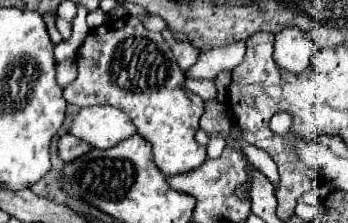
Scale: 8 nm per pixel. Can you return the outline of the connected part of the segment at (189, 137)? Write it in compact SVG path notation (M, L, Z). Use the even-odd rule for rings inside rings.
M138 17L108 19L84 39L76 57L78 77L64 89L64 99L78 107L112 105L122 109L138 133L154 147L154 161L166 175L178 175L206 161L206 147L194 137L204 101L184 91L184 73L176 65L170 47L160 33L144 29Z

